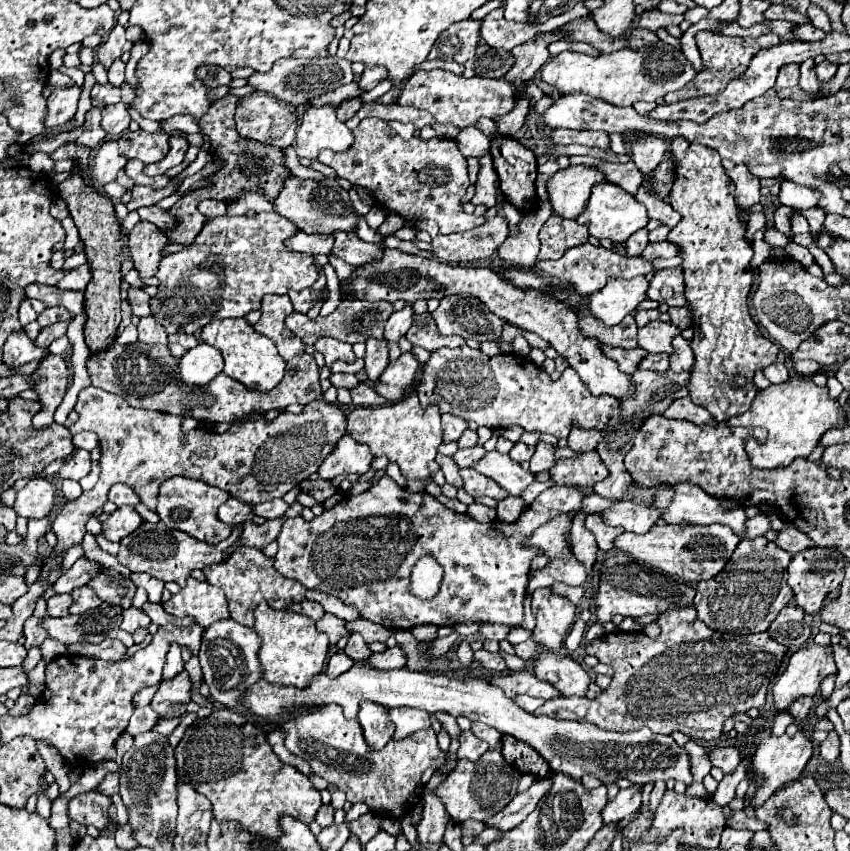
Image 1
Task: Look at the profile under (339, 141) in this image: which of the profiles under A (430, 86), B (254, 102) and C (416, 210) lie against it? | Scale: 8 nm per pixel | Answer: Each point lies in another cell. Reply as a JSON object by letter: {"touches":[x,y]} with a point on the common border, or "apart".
{"A":"apart","B":{"touches":[296,132]},"C":{"touches":[338,151]}}

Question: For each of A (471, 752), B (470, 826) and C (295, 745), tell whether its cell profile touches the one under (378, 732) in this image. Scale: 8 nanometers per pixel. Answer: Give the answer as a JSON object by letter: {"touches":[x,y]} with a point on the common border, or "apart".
{"A":"apart","B":"apart","C":{"touches":[365,737]}}

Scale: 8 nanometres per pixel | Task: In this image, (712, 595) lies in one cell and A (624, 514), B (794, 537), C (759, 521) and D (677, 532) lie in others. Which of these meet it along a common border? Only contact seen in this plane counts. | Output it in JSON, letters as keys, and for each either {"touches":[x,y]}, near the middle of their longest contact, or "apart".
{"A":"apart","B":{"touches":[783,548]},"C":{"touches":[752,538]},"D":{"touches":[723,567]}}

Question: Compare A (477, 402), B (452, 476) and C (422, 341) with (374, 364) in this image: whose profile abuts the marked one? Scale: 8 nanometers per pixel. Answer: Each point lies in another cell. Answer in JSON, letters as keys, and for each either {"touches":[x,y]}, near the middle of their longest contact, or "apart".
{"A":"apart","B":"apart","C":"apart"}

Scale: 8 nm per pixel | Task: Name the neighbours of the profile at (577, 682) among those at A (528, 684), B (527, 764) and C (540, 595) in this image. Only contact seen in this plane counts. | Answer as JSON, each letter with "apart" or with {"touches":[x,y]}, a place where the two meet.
{"A":{"touches":[546,680]},"B":"apart","C":{"touches":[551,650]}}

